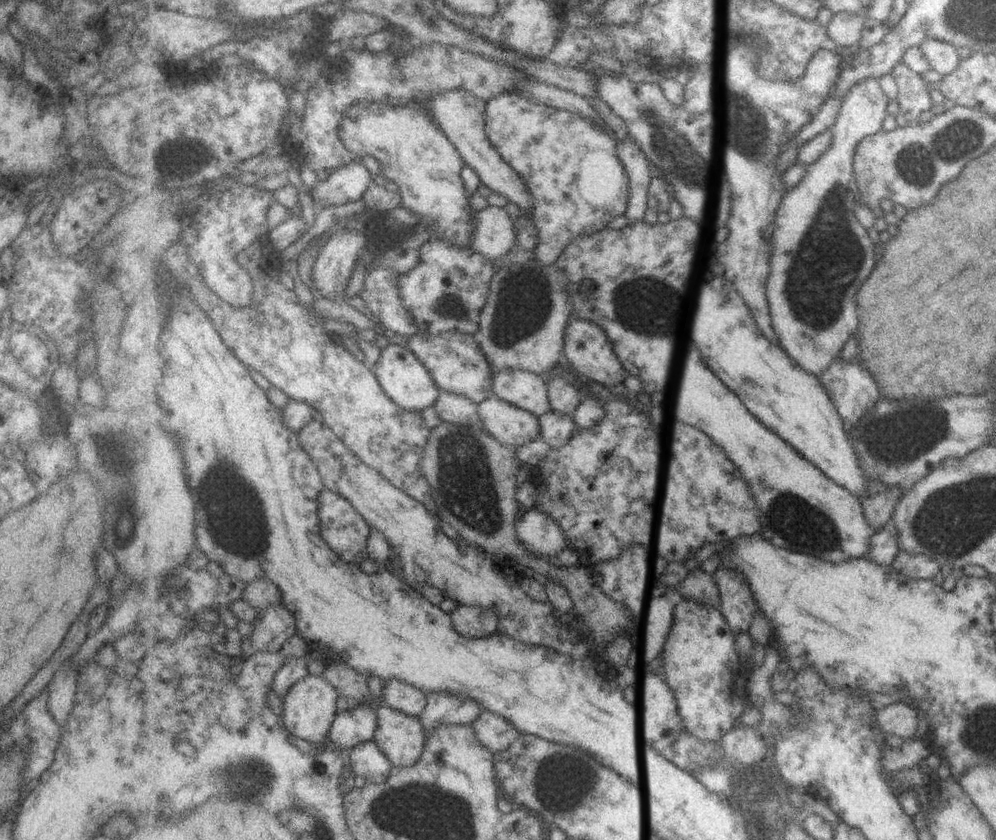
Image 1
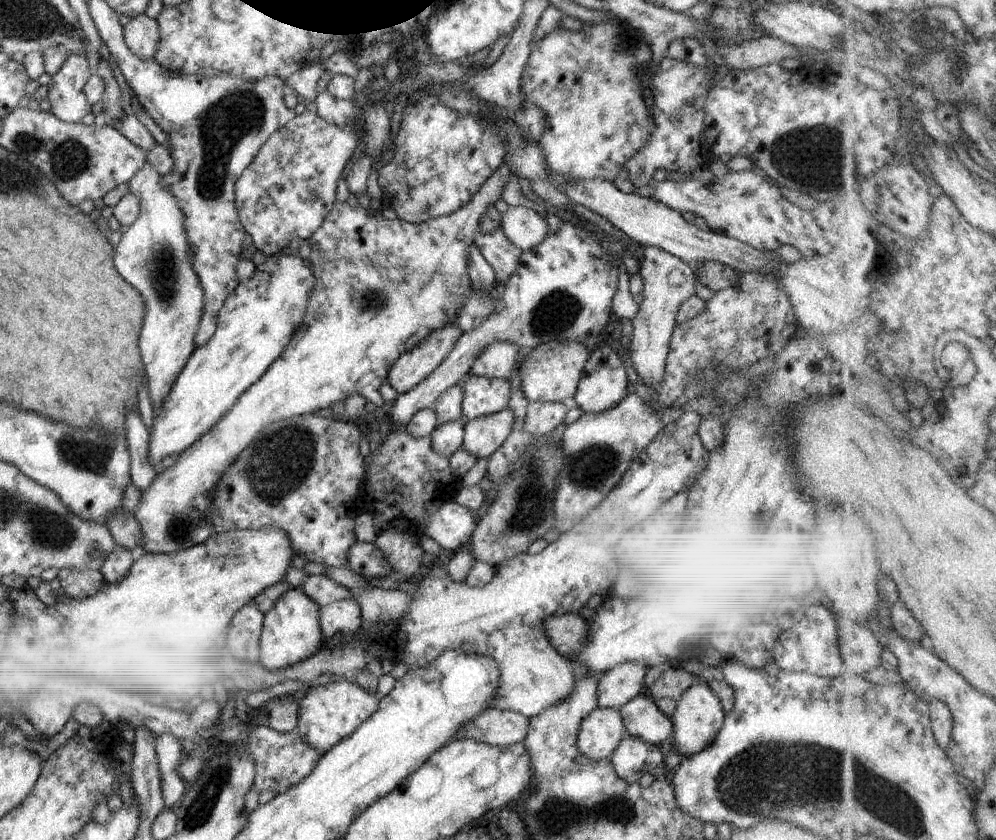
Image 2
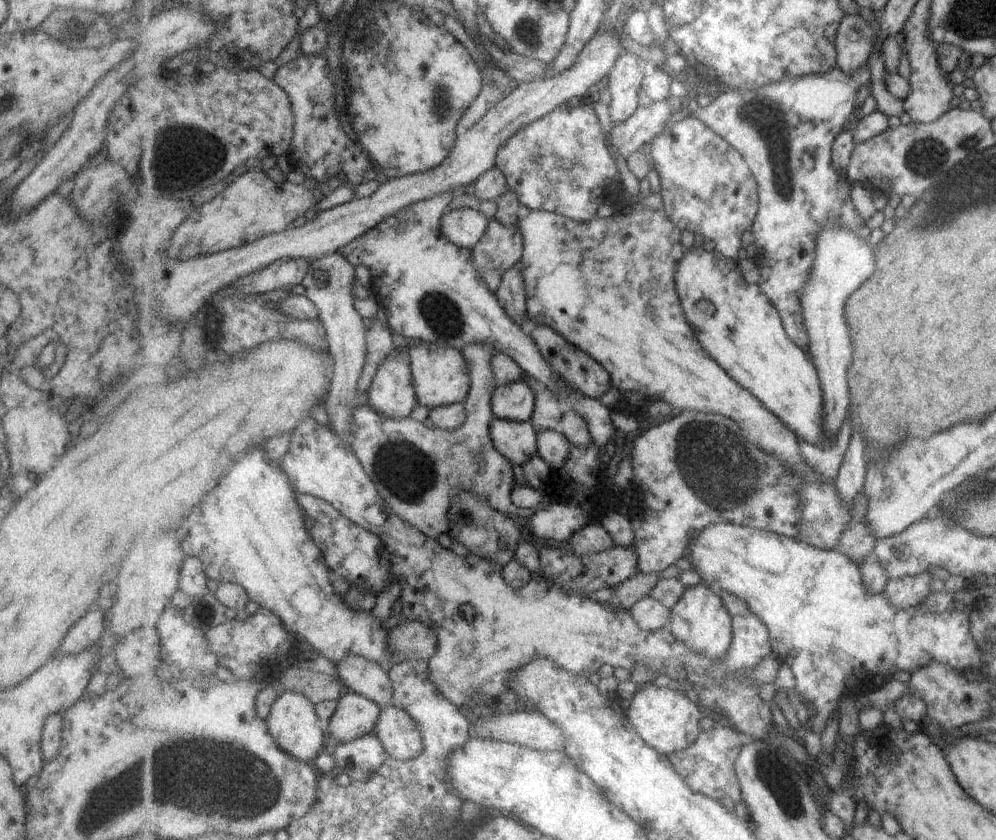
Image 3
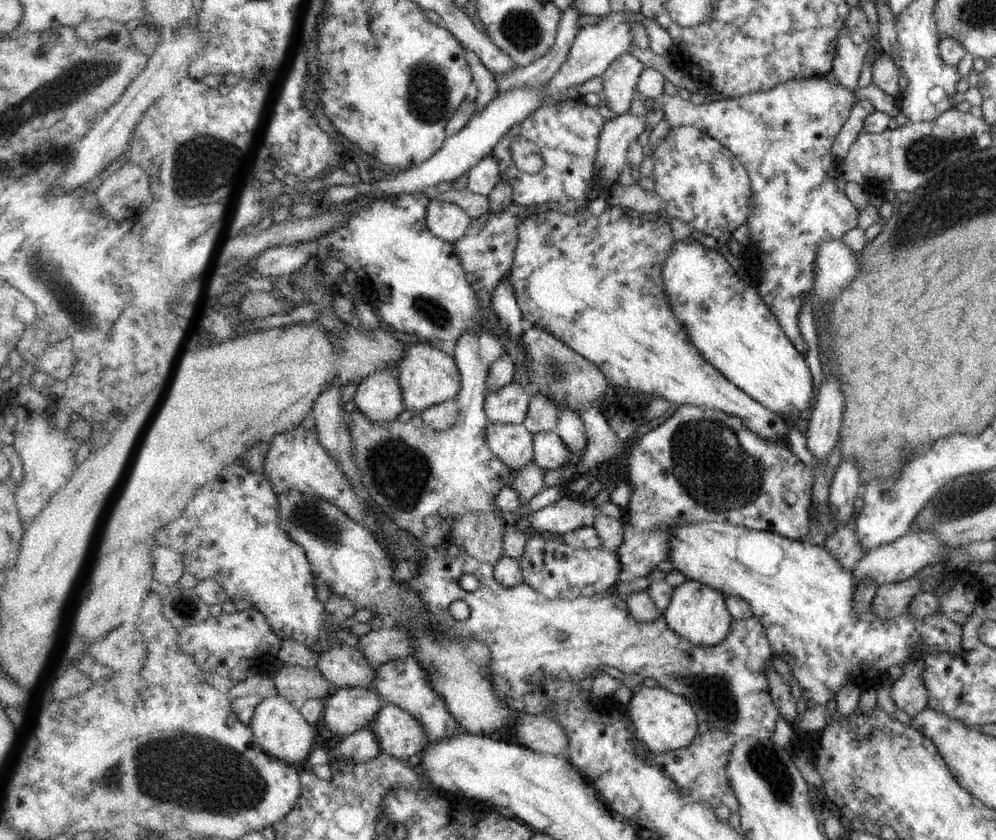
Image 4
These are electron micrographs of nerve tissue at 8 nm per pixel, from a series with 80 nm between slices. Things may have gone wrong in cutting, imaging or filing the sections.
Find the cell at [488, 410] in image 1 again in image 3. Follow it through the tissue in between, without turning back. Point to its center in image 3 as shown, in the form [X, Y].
[518, 440]

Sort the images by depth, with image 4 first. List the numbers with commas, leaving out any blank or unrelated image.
4, 3, 2, 1

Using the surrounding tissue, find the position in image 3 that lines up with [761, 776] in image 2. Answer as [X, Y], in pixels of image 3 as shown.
[234, 776]

